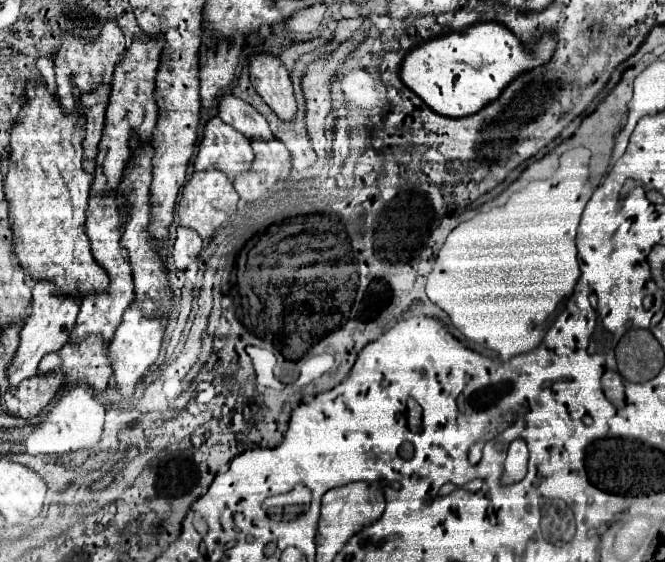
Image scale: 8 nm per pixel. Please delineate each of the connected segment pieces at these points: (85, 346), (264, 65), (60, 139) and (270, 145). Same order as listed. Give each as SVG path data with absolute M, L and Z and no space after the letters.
M87 337L81 343L67 343L61 351L49 353L39 363L39 373L47 375L63 367L67 383L89 383L95 391L105 391L111 377L107 361L107 343L97 337Z
M255 55L251 59L249 75L251 85L271 107L271 111L285 123L291 123L297 115L297 103L289 73L283 67L281 59L273 55Z
M43 81L33 83L33 89L35 97L23 99L23 107L11 129L9 167L5 173L15 255L35 281L49 281L57 291L83 299L105 291L109 287L109 275L93 259L89 239L83 231L93 175L81 167L85 125L79 115L81 101L75 97L75 111L65 113L57 95L49 93Z
M277 139L255 141L251 145L253 145L253 153L255 153L255 161L253 161L255 173L265 173L275 179L289 177L293 159L281 141L277 141Z

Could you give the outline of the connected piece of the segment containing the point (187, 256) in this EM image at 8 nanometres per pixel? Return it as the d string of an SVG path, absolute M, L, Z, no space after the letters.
M177 227L177 237L175 237L175 245L173 245L175 267L187 269L199 257L201 247L203 247L203 241L197 235L197 231L187 229L187 227Z

